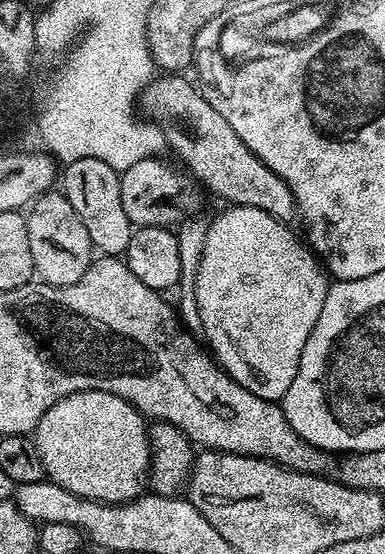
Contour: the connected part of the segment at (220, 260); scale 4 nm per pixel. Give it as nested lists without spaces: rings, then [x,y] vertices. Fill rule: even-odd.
[[[234,205],[224,208],[215,219],[211,219],[208,224],[205,248],[201,255],[201,264],[198,266],[197,277],[195,278],[194,295],[197,301],[198,312],[201,313],[202,336],[206,337],[209,345],[208,348],[216,362],[223,368],[227,375],[235,383],[249,390],[254,396],[261,397],[262,400],[271,402],[280,402],[285,393],[299,372],[300,357],[304,351],[305,342],[312,335],[312,329],[321,315],[321,308],[325,305],[325,297],[330,287],[329,277],[326,270],[322,267],[318,256],[295,235],[294,231],[288,224],[281,222],[275,215],[265,213],[261,209],[253,209],[252,206]]]

